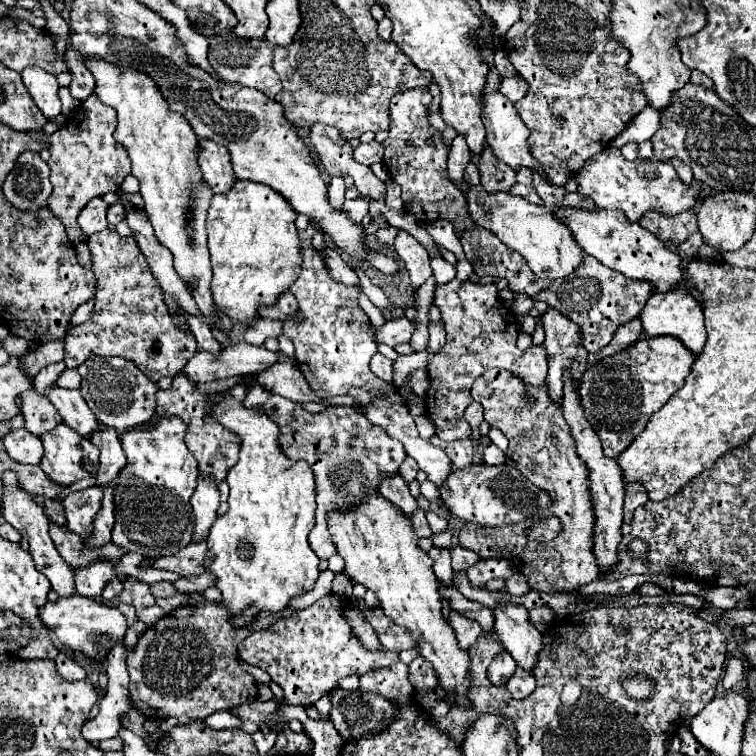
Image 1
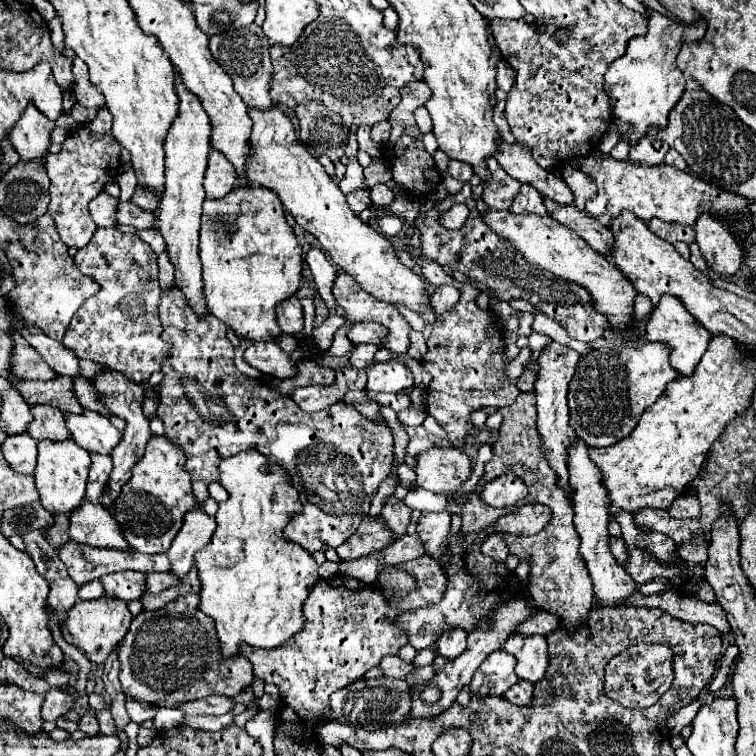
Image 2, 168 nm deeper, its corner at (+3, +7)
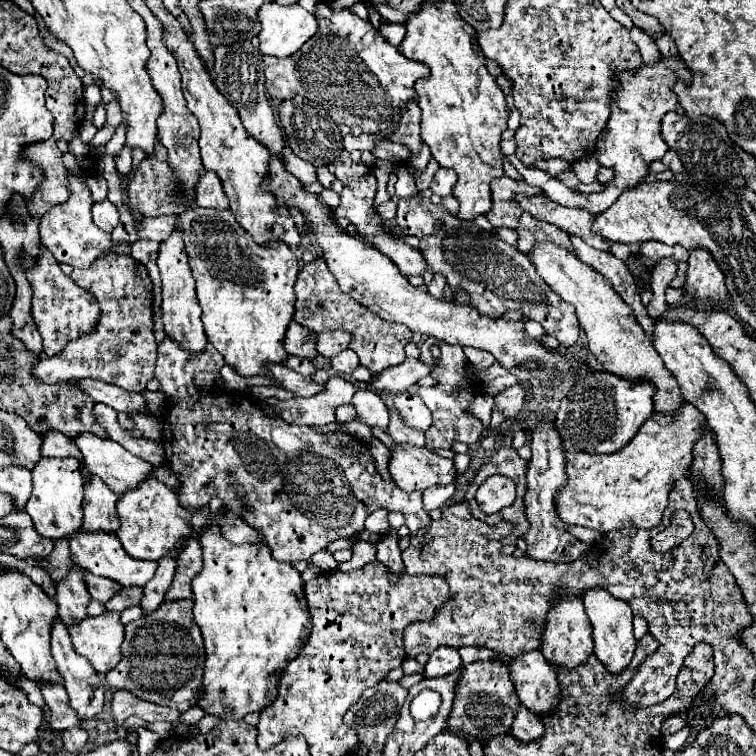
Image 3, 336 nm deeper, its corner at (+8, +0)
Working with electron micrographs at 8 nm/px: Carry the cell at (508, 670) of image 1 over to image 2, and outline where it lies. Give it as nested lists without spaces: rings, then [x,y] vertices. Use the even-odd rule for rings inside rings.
[[[503,649],[493,651],[475,671],[473,681],[469,685],[469,693],[481,695],[481,697],[485,695],[503,697],[505,691],[519,681],[513,667],[515,667],[513,655],[505,653]]]

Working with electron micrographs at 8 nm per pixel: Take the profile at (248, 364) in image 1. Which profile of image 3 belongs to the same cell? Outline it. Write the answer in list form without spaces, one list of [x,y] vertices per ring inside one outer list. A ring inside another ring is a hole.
[[[270,362],[270,364],[266,366],[266,374],[268,374],[270,378],[274,378],[274,380],[278,382],[278,386],[282,386],[282,388],[294,392],[296,396],[312,396],[312,394],[316,394],[316,392],[320,392],[320,390],[324,388],[324,386],[312,382],[312,378],[300,376],[298,372],[286,368],[284,364],[274,364],[274,362]]]

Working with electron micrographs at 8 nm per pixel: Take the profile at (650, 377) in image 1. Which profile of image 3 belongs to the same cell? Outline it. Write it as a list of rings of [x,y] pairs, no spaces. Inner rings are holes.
[[[590,370],[572,392],[560,402],[556,412],[556,428],[566,450],[578,450],[586,454],[612,454],[626,446],[642,422],[650,418],[654,406],[652,396],[656,388],[650,382],[626,382],[606,370]]]

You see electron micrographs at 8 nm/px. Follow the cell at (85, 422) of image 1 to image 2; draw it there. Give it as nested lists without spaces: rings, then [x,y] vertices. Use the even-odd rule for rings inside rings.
[[[85,411],[85,415],[65,415],[65,419],[73,441],[89,453],[111,455],[123,439],[123,433],[99,413]]]

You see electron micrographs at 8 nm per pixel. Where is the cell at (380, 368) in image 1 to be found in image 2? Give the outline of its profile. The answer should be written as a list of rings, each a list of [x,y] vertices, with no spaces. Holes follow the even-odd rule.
[[[357,345],[357,347],[353,347],[353,351],[349,353],[349,365],[365,369],[367,365],[371,365],[371,359],[373,359],[377,349],[379,349],[377,345]]]

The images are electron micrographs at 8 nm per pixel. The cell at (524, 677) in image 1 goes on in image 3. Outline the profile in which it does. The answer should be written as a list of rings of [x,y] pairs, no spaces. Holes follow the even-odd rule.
[[[520,704],[516,710],[516,718],[512,722],[512,734],[522,742],[530,742],[530,740],[538,740],[544,734],[544,726],[540,718],[532,714],[532,710]]]

